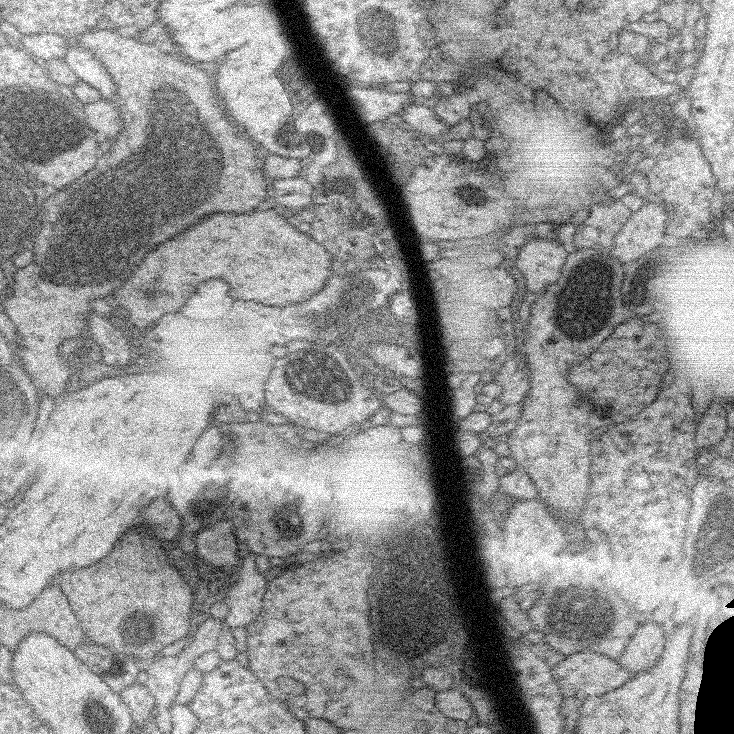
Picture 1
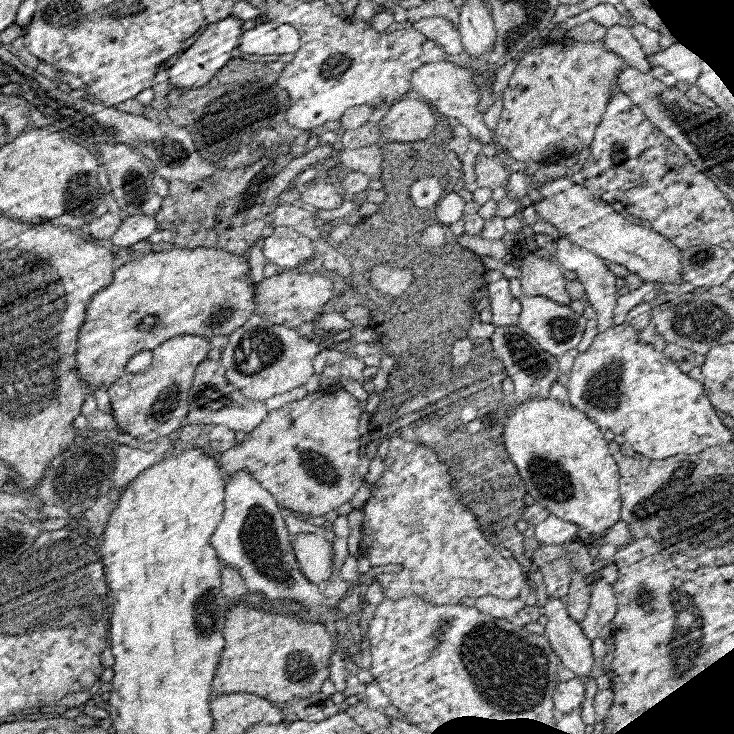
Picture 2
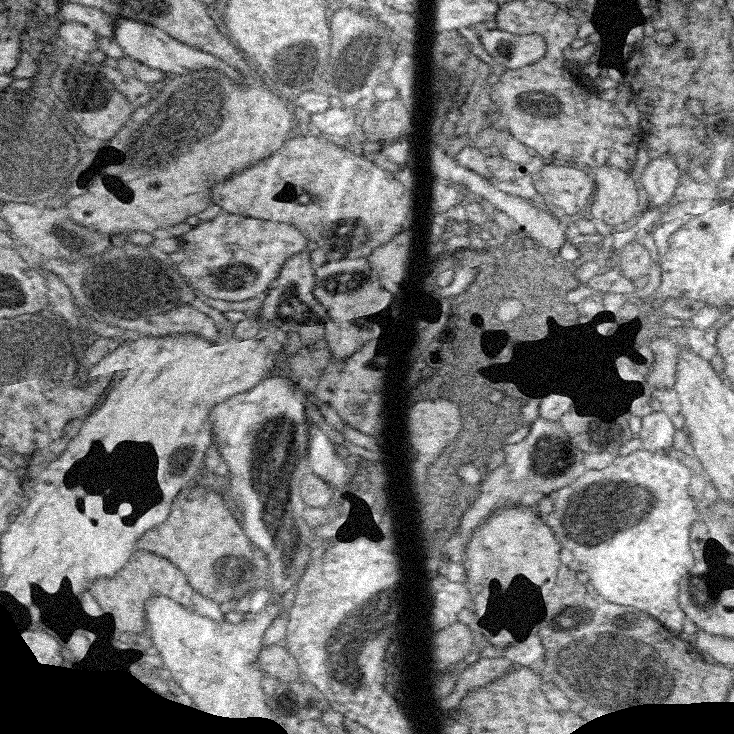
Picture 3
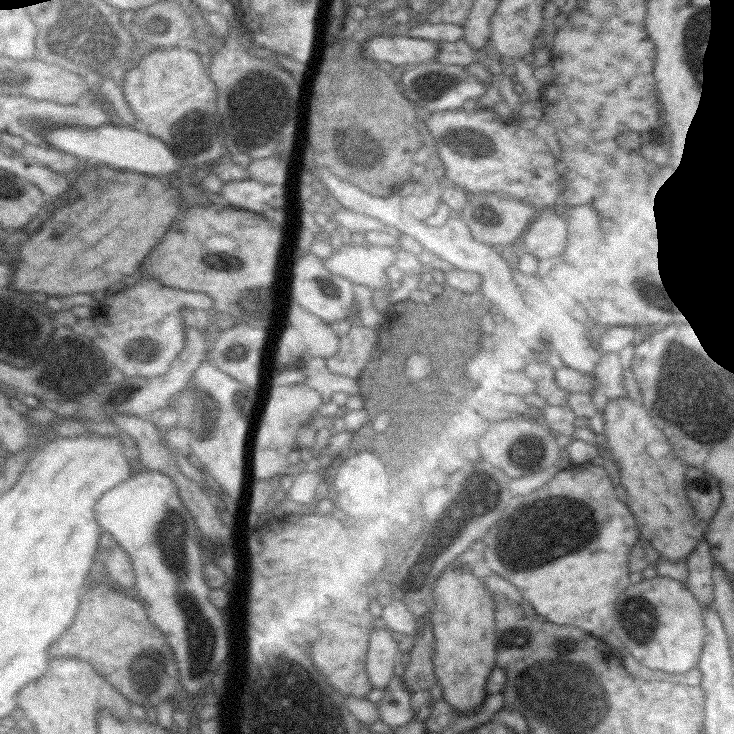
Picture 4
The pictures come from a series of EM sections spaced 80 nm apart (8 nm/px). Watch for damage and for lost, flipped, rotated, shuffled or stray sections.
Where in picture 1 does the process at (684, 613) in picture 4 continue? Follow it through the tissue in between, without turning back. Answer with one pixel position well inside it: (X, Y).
(583, 677)

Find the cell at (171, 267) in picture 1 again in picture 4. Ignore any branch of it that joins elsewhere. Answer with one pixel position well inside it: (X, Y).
(260, 273)

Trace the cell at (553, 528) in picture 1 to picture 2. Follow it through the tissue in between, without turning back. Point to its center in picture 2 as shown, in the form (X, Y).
(593, 272)

